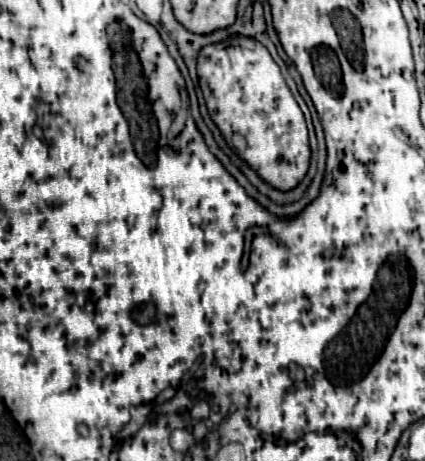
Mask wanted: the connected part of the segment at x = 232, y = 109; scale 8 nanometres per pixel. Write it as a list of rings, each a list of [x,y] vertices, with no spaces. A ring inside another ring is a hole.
[[[235,35],[199,51],[197,75],[209,115],[229,147],[275,189],[293,189],[309,169],[307,125],[269,51],[259,41],[245,41],[245,37]],[[283,117],[291,117],[291,121],[283,125]]]

